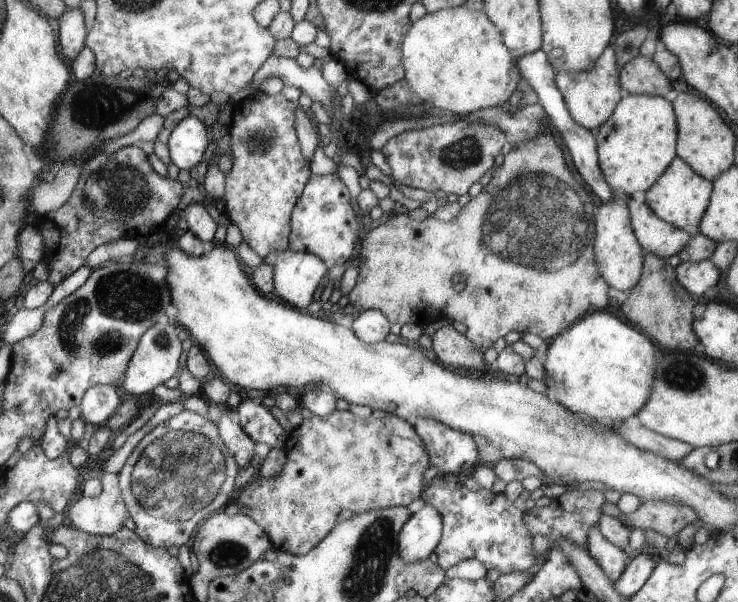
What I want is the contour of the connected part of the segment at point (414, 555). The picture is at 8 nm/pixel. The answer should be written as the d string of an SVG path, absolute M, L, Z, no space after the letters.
M430 504L413 512L406 526L399 532L400 558L408 564L429 558L443 536L443 516Z

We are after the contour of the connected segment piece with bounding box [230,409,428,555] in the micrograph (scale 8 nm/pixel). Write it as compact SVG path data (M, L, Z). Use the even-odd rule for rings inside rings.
M334 410L328 416L310 416L294 428L286 440L286 464L274 478L262 476L252 478L236 497L230 512L248 515L271 537L275 551L305 555L318 546L328 532L335 528L338 514L342 510L352 510L362 514L370 510L380 510L392 506L408 506L420 496L424 480L422 474L428 468L428 452L416 436L410 424L404 424L408 436L396 434L388 424L374 416L362 418L351 411Z

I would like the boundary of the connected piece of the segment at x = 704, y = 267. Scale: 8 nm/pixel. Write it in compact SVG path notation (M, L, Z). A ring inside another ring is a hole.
M711 260L682 261L676 266L676 278L692 296L699 296L702 299L706 290L720 280L720 272Z

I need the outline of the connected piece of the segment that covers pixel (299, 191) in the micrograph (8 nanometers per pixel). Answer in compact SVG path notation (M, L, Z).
M259 88L240 97L235 104L228 133L231 137L231 170L225 174L224 213L234 223L246 244L260 256L266 257L290 248L292 215L295 205L303 196L308 180L311 180L311 160L302 156L296 121L296 103L288 100L281 92L269 95Z

